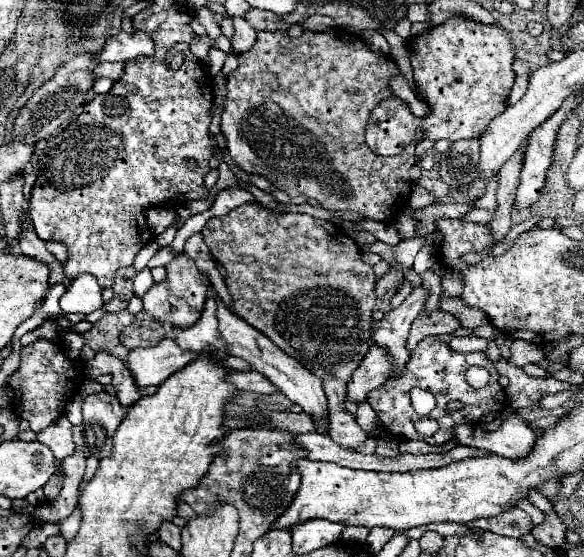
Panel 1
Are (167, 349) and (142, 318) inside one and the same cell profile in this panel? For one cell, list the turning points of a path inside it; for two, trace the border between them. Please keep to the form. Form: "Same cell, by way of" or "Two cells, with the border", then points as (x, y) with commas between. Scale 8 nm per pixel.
Two cells, with the border (130, 351), (136, 348), (154, 347), (155, 345), (158, 345), (164, 338), (166, 338), (168, 334)

